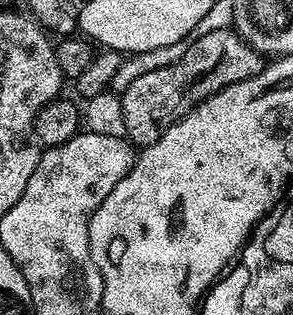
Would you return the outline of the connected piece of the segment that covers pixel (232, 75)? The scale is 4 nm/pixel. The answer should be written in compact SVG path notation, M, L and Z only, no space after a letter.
M233 28L216 30L207 32L207 36L193 38L189 42L187 53L180 60L175 60L175 64L167 64L167 68L155 68L155 72L146 72L144 76L137 77L132 84L127 84L125 90L120 91L123 119L126 124L124 137L134 147L144 148L155 144L155 140L159 140L163 132L167 132L167 128L171 128L180 118L186 118L201 102L207 101L229 86L257 78L263 73L267 65L266 55L259 53L249 41L244 37L240 38L235 31Z

